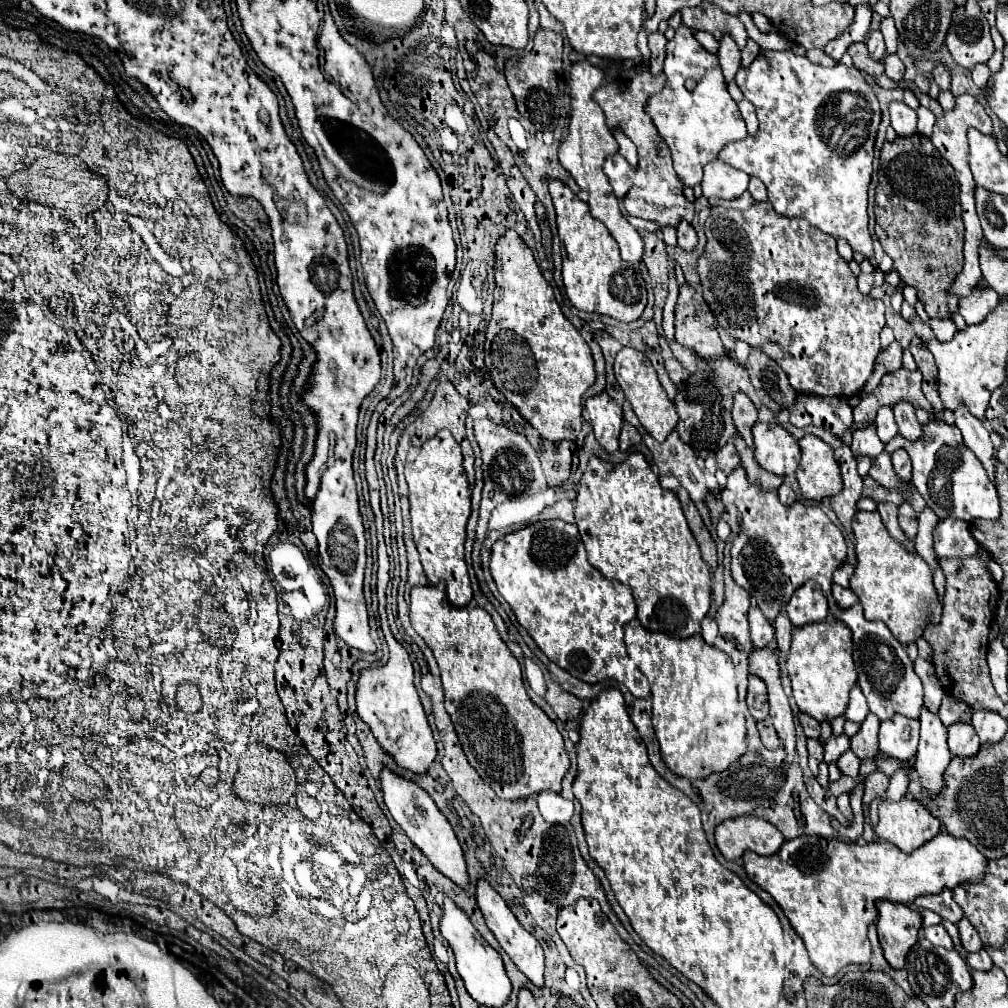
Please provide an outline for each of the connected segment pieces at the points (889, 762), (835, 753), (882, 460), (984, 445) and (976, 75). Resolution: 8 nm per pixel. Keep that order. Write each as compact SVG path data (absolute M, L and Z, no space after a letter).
M882 759L880 763L876 763L878 769L886 775L886 777L892 777L898 769L906 769L906 767L912 767L914 765L914 759L908 759L908 763L896 763L894 759Z
M840 735L840 737L830 737L826 743L824 743L824 761L826 763L834 763L838 761L838 757L850 749L850 741L846 735Z
M882 451L882 453L874 459L874 463L872 463L872 467L870 467L870 477L872 477L878 485L882 485L882 487L900 491L900 493L910 501L912 483L902 483L902 479L896 475L896 471L894 471L894 467L892 467L892 457L890 457L886 451Z
M956 407L954 417L956 417L956 427L962 431L966 447L970 447L976 453L976 457L982 461L984 469L988 471L988 477L994 481L994 465L992 465L994 447L990 443L990 433L986 431L980 419L974 419L974 415L970 415L966 407Z
M978 63L978 65L972 69L972 79L974 79L974 83L976 83L978 87L984 87L986 81L988 81L988 77L990 77L990 69L988 69L986 63Z

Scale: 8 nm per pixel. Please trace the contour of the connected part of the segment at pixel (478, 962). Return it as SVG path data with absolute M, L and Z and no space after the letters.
M444 897L444 901L442 901L440 933L454 951L456 969L458 969L468 993L472 995L472 999L476 999L478 1003L488 1005L488 1007L502 1007L508 1001L510 991L512 991L510 979L504 971L502 957L494 947L490 947L490 943L480 935L480 931L476 931L476 927L468 919L468 915L462 909L458 909L450 897Z

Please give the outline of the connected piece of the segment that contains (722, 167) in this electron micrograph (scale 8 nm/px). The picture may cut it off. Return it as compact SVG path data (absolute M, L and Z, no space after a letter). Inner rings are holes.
M712 161L704 167L702 191L706 199L738 199L748 189L748 175L722 161Z

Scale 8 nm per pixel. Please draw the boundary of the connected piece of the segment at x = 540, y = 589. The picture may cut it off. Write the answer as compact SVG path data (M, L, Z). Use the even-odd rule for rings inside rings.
M562 519L538 521L498 539L492 547L490 573L498 585L500 595L516 613L518 623L528 631L528 635L550 661L586 683L616 679L618 683L624 683L634 697L650 697L648 679L638 667L630 663L626 655L626 641L622 639L628 621L637 619L632 589L620 581L606 579L600 571L596 571L596 567L588 563L576 525Z

